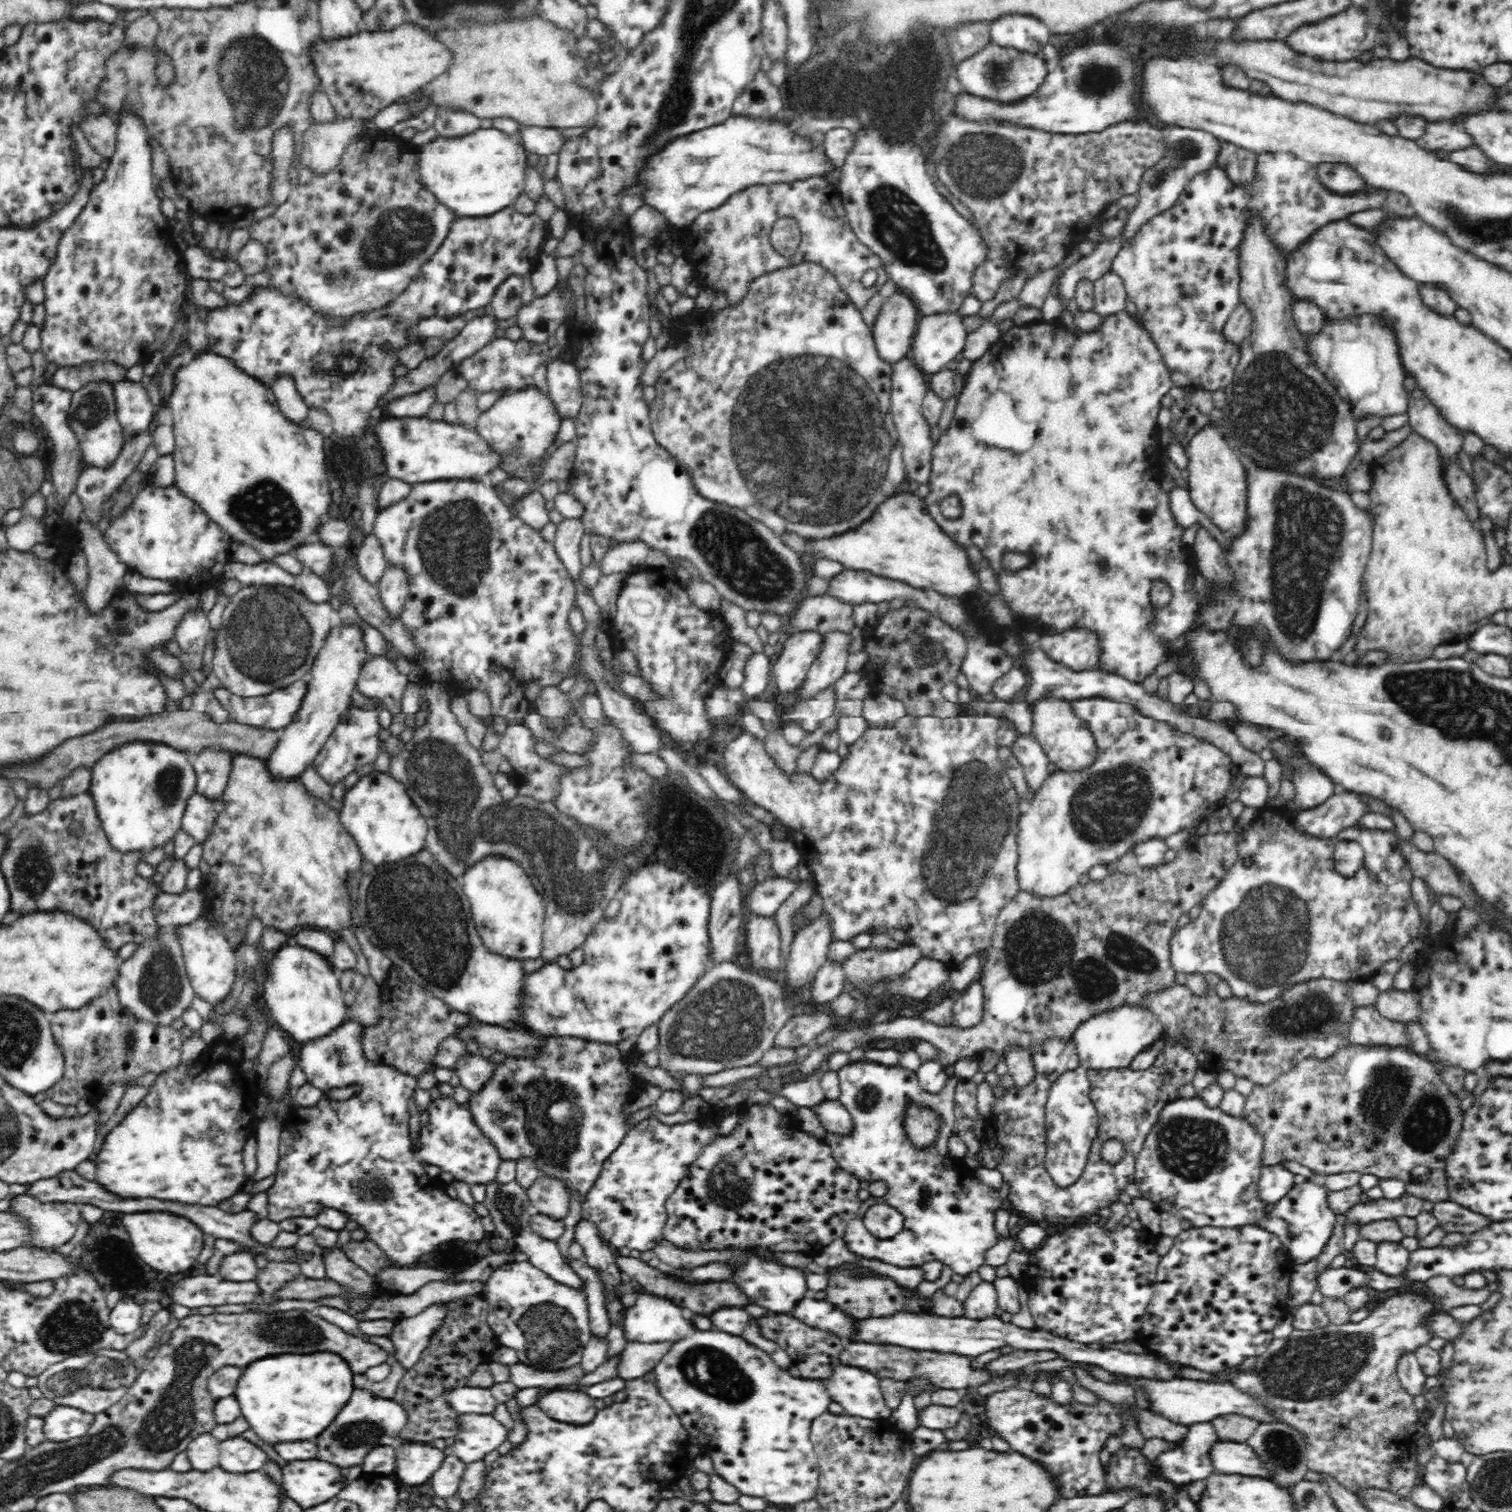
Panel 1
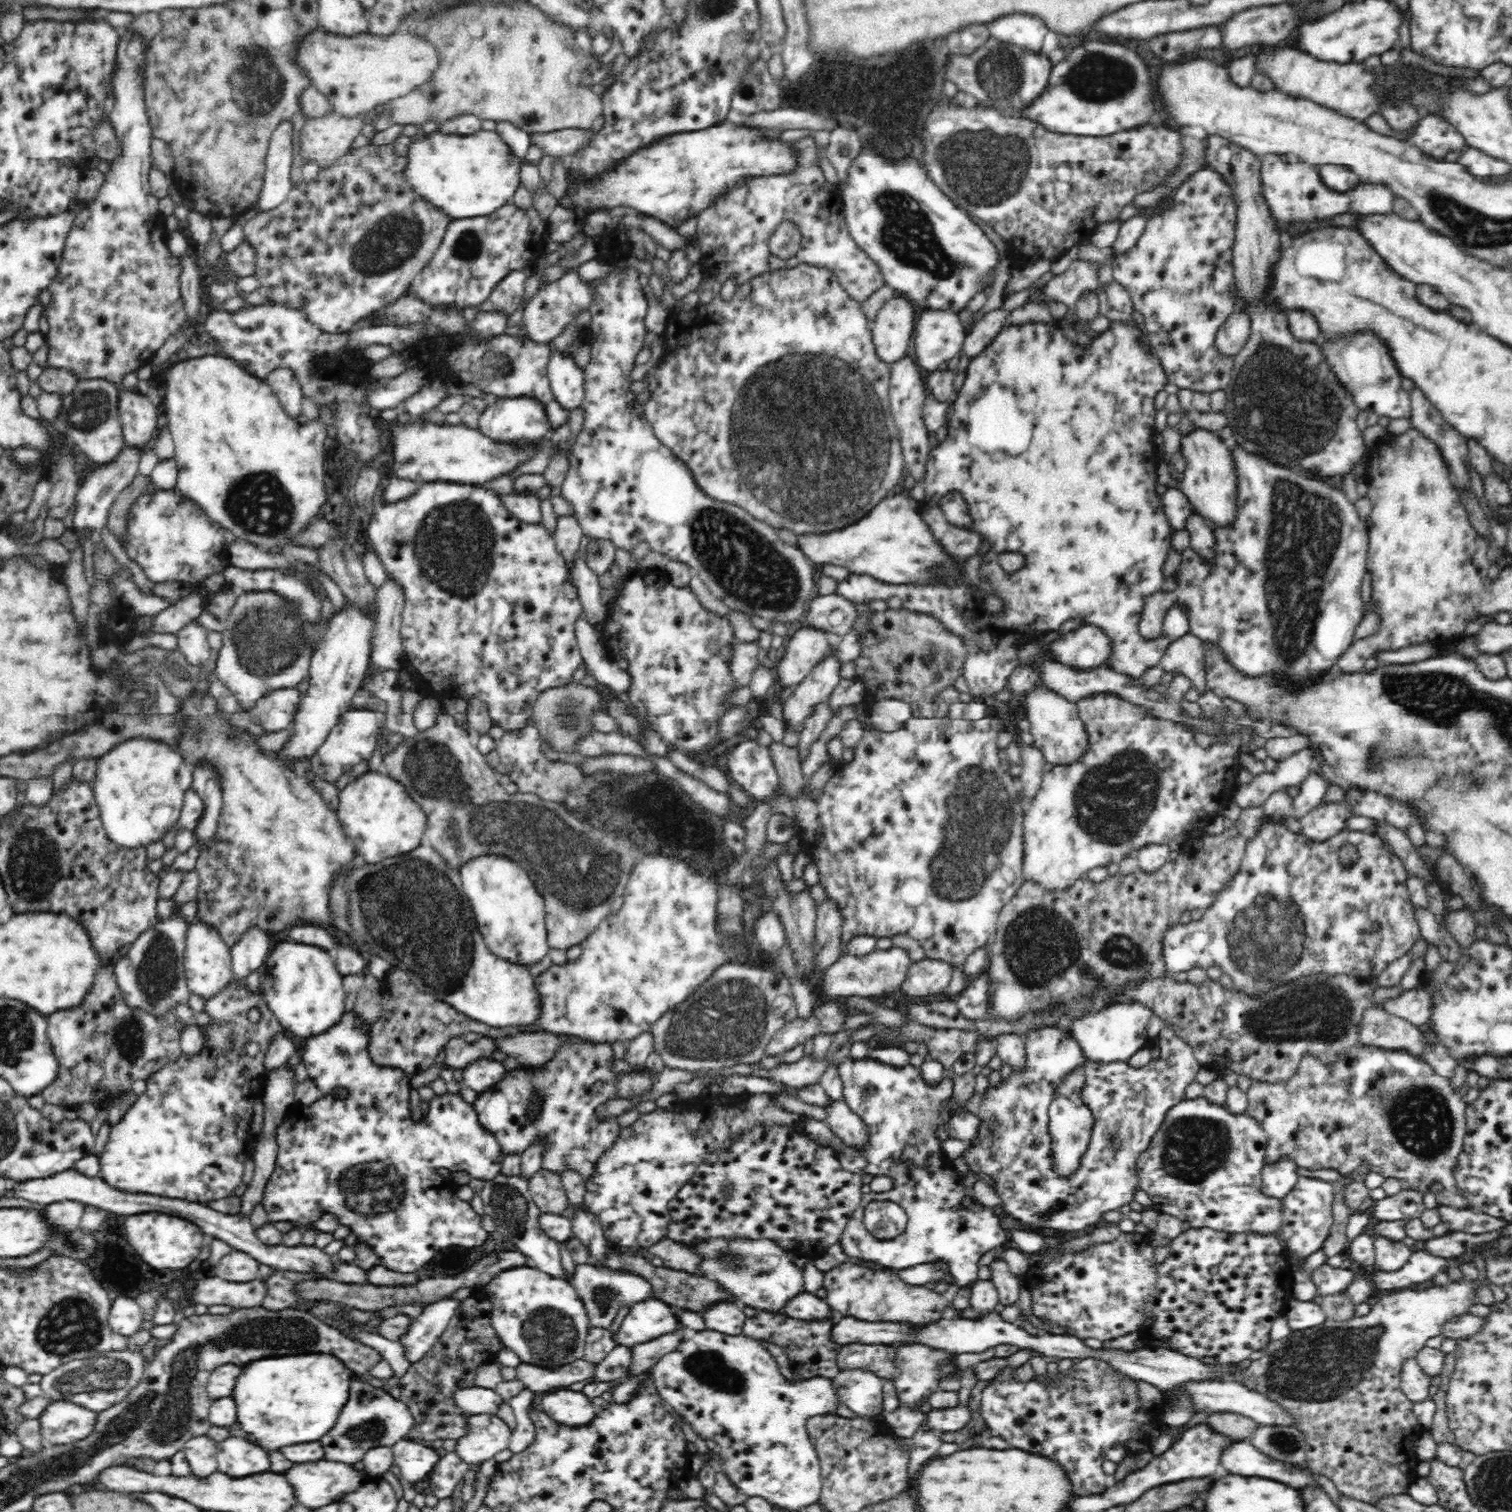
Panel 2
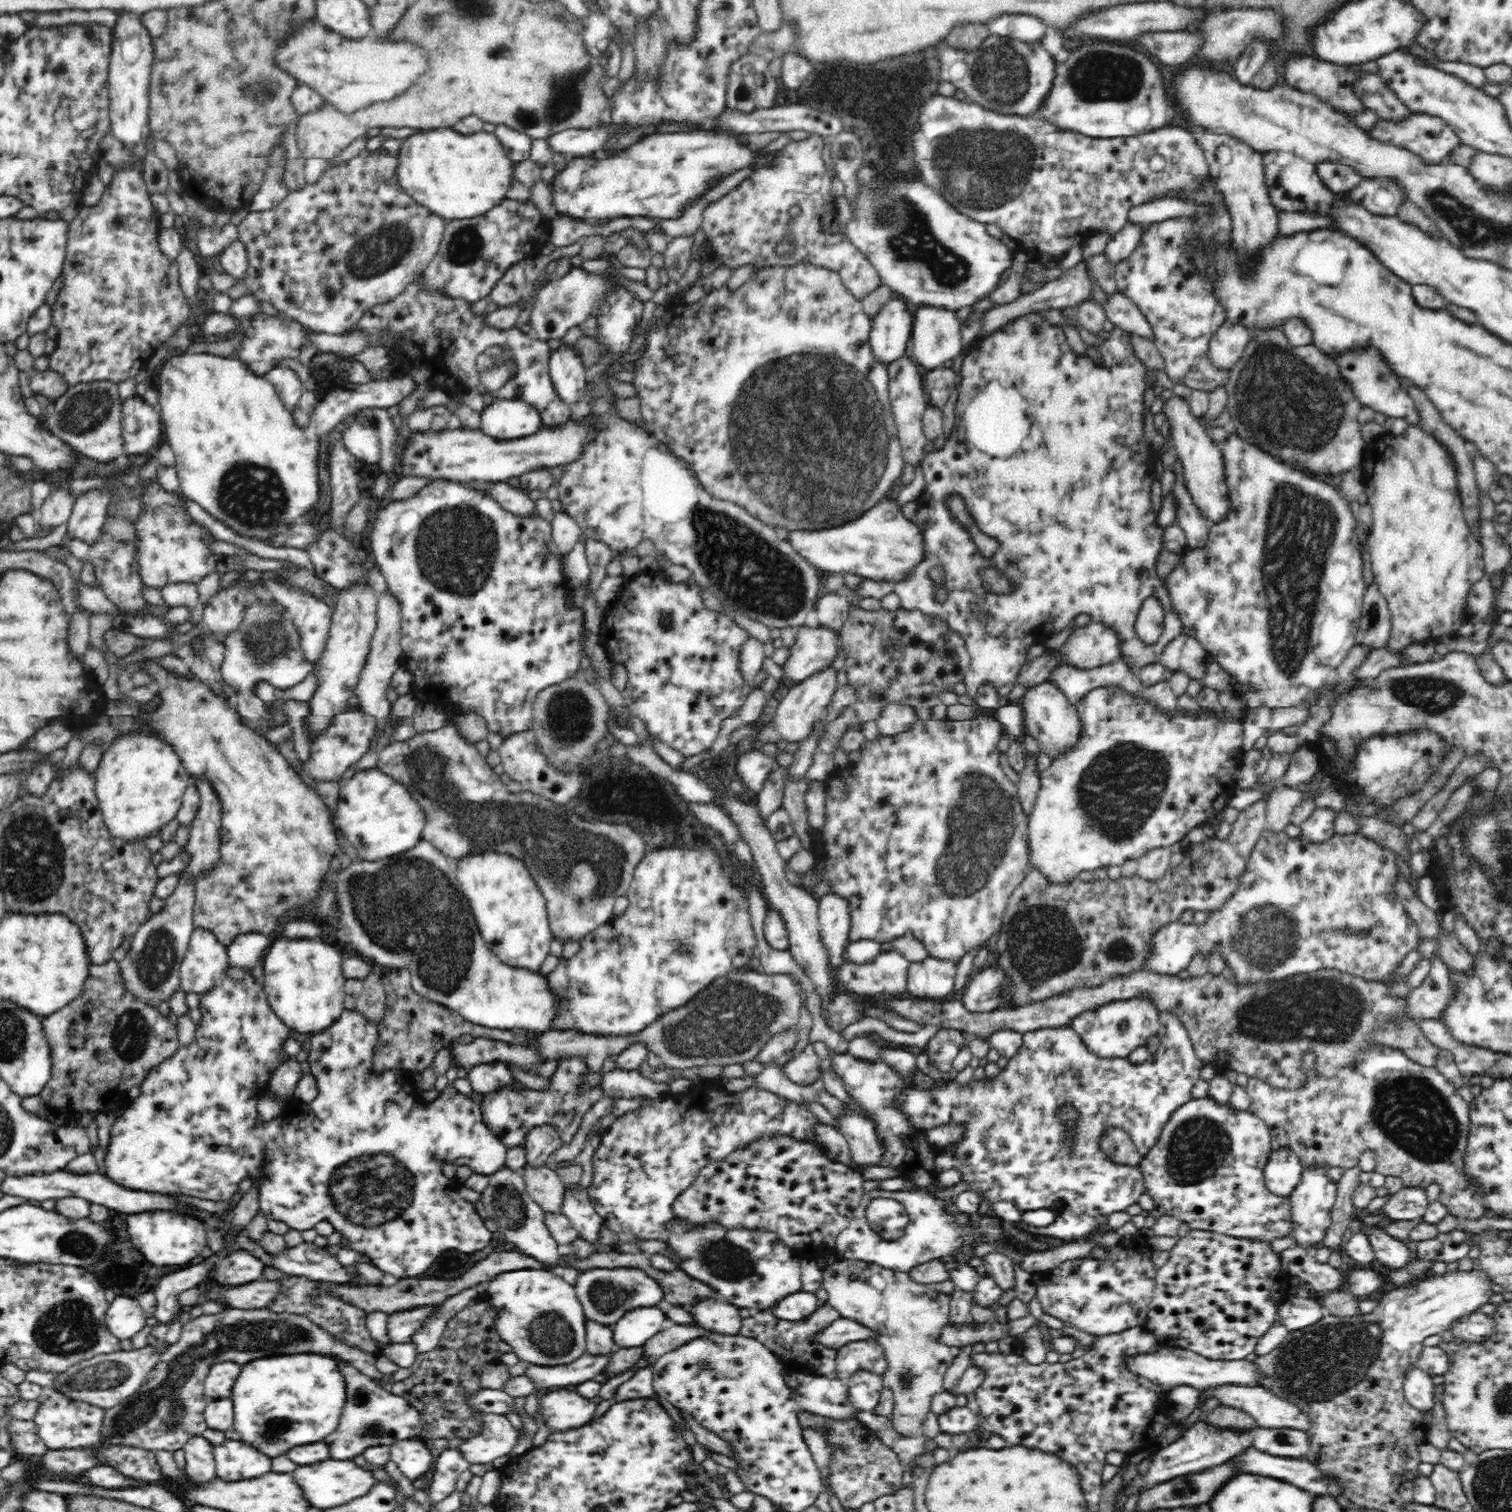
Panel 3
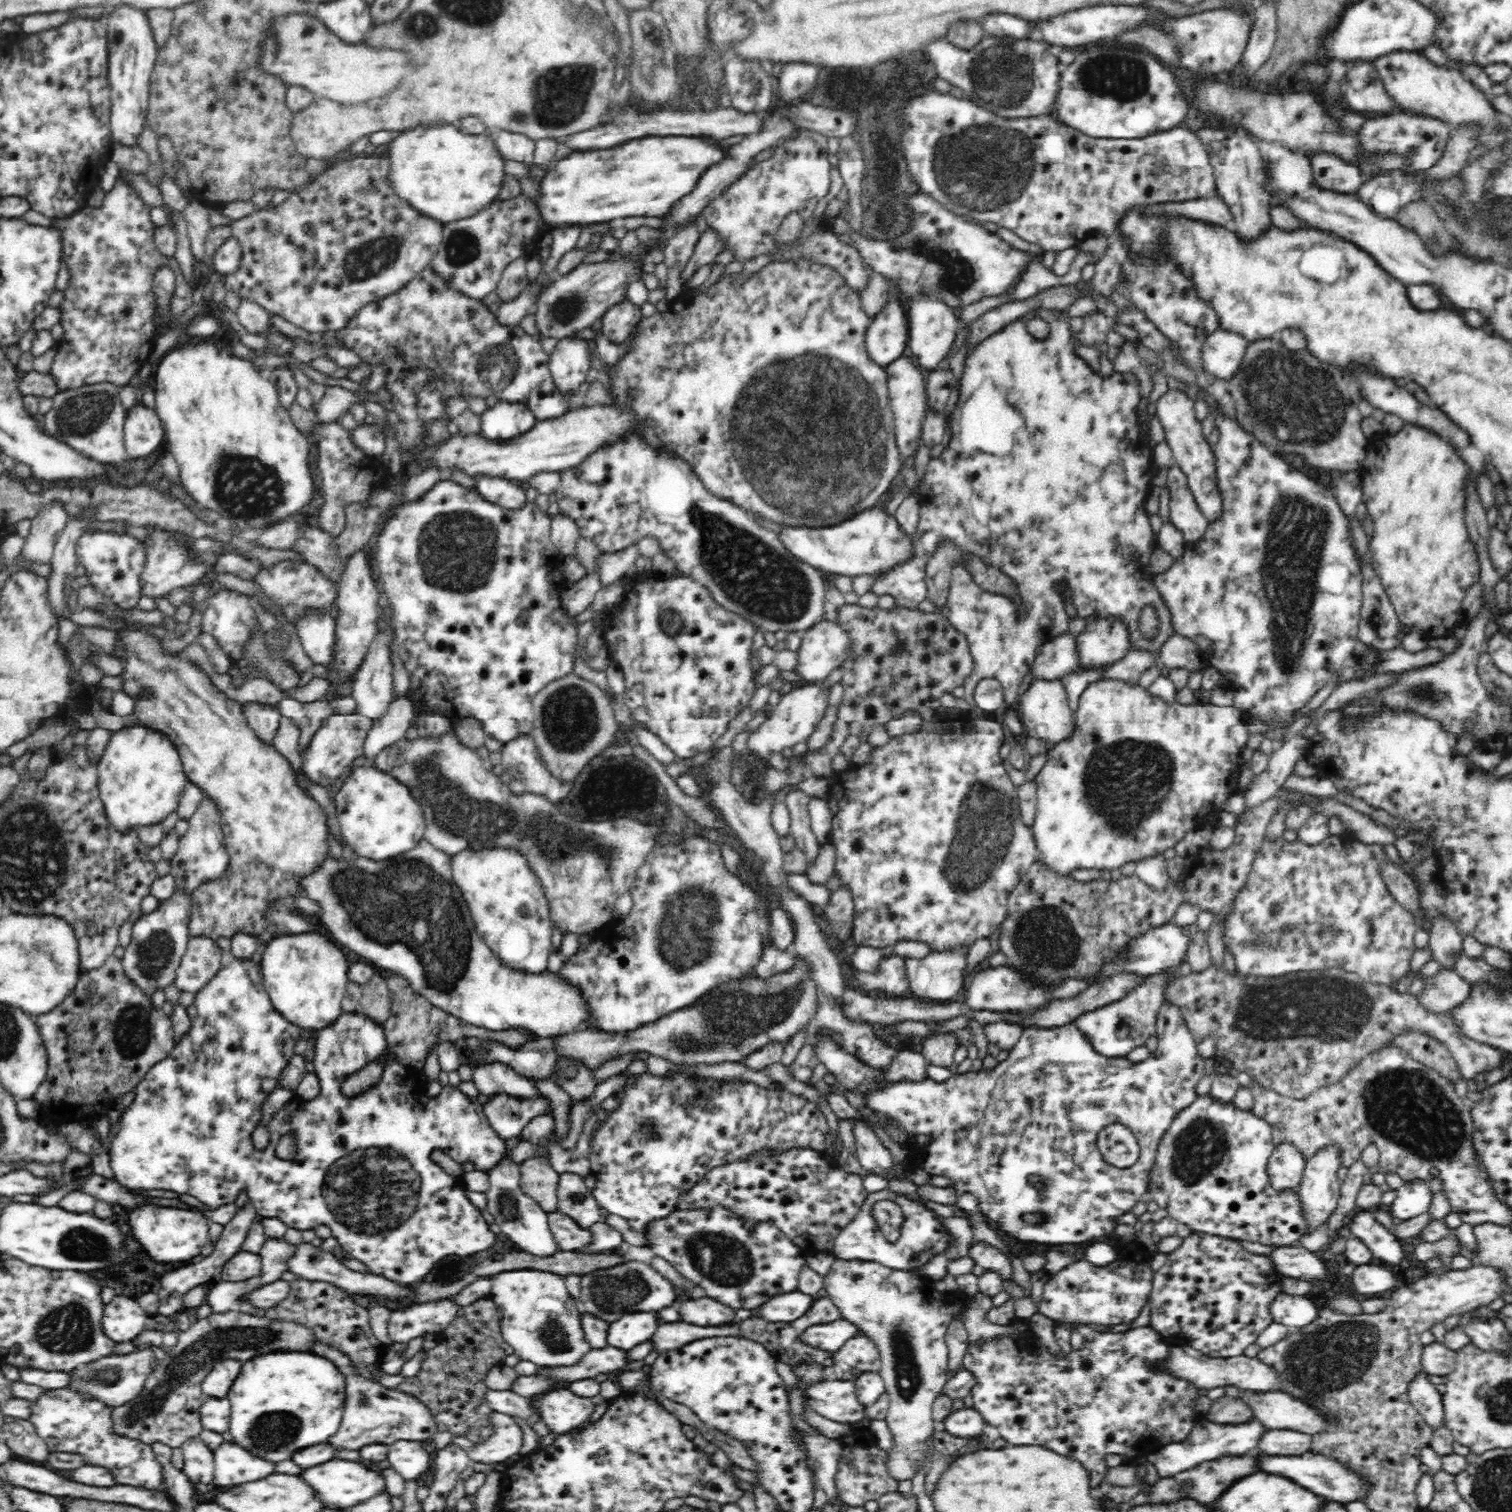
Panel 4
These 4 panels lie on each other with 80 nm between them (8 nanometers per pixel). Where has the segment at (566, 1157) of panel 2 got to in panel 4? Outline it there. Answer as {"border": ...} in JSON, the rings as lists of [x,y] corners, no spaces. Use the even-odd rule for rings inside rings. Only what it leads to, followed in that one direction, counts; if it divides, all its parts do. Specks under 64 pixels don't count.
{"border":[[[496,1094],[483,1107],[488,1122],[505,1141],[521,1137],[524,1125],[537,1114],[551,1112],[549,1102],[543,1096],[522,1100]]]}

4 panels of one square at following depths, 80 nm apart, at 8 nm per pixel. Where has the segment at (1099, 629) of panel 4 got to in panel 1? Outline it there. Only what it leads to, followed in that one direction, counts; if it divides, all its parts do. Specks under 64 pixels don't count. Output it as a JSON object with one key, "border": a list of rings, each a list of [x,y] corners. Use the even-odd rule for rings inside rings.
{"border":[[[1084,625],[1066,629],[1056,635],[1041,635],[1037,643],[1051,660],[1075,671],[1098,668],[1101,662],[1101,638]]]}

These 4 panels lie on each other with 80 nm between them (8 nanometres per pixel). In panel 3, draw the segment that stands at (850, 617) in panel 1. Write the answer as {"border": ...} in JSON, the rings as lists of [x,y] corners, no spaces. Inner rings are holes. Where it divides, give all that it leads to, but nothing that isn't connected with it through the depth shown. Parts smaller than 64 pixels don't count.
{"border":[[[845,591],[823,593],[817,602],[818,624],[839,632],[852,605],[846,598]]]}

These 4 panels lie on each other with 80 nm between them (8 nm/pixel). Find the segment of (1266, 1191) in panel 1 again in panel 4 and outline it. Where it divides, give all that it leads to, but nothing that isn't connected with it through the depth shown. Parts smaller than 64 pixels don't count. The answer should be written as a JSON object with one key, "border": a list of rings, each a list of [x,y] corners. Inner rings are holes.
{"border":[[[1290,1142],[1275,1146],[1267,1164],[1267,1173],[1276,1189],[1296,1189],[1302,1182],[1307,1160]]]}

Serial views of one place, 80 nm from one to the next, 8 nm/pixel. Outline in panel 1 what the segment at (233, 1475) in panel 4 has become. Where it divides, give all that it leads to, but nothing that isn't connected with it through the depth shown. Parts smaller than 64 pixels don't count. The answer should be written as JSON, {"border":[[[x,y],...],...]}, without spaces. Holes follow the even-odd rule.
{"border":[[[235,1436],[219,1441],[220,1468],[234,1474],[258,1472],[268,1464],[266,1452],[250,1444],[242,1436]]]}

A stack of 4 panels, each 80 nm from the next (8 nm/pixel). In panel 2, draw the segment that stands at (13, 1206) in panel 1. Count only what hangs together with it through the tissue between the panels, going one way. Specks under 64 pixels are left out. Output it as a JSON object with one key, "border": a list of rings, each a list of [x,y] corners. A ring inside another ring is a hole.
{"border":[[[66,1199],[46,1205],[44,1210],[40,1210],[40,1213],[46,1217],[48,1223],[54,1223],[58,1231],[69,1231],[80,1227],[86,1206],[86,1203]]]}

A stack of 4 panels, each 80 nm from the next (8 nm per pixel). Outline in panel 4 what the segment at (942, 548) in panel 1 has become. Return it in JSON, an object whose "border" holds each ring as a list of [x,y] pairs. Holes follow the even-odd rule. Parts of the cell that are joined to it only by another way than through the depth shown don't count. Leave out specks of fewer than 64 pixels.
{"border":[[[878,508],[864,510],[832,528],[782,526],[780,542],[792,556],[815,569],[851,577],[884,574],[911,555],[911,539],[900,532],[896,519],[886,516]]]}

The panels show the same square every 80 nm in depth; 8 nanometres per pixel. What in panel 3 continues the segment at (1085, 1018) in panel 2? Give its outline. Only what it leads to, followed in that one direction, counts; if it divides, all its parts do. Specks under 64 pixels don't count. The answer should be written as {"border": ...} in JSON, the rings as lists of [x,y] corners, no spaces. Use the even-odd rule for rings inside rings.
{"border":[[[1148,994],[1138,995],[1084,1012],[1076,1016],[1070,1025],[1081,1034],[1092,1053],[1102,1058],[1127,1058],[1138,1046],[1146,1045],[1150,1036],[1157,1034],[1159,1009]]]}

